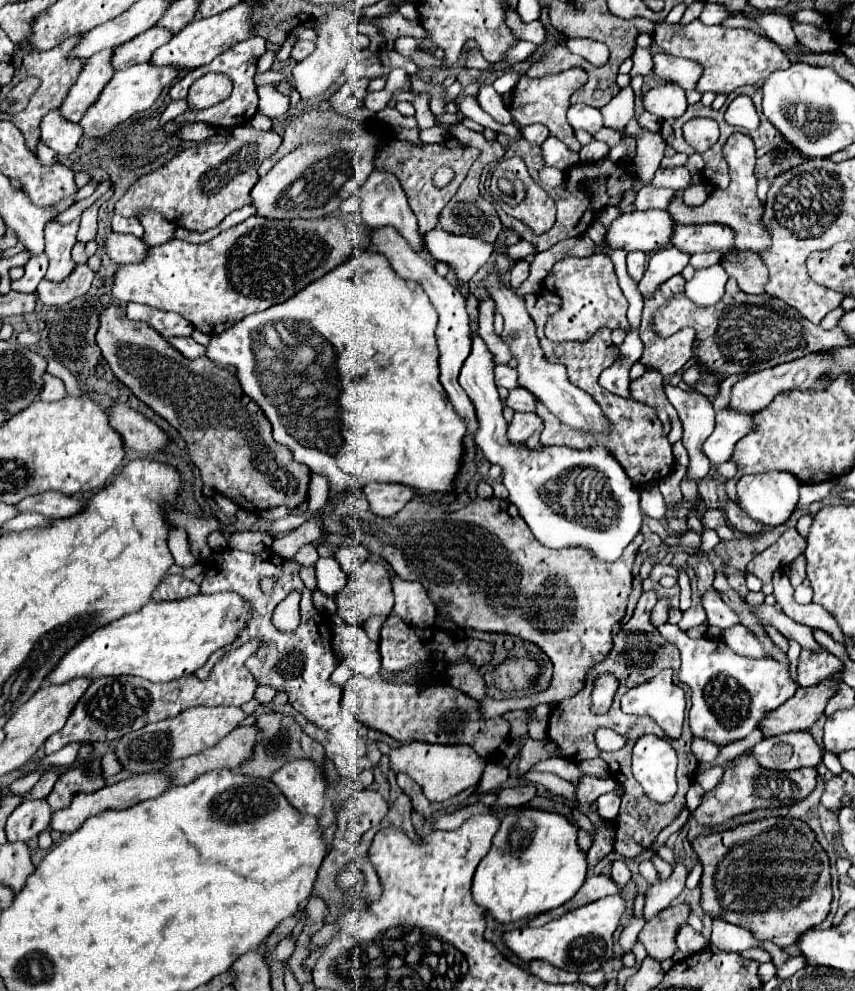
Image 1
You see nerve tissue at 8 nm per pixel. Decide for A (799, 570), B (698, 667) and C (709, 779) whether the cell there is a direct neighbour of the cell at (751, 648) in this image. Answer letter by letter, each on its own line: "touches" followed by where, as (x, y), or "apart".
A: apart
B: touches (737, 653)
C: apart

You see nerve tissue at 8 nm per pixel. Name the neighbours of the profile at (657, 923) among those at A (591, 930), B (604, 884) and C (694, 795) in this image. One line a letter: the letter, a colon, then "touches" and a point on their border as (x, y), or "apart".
A: apart
B: apart
C: apart

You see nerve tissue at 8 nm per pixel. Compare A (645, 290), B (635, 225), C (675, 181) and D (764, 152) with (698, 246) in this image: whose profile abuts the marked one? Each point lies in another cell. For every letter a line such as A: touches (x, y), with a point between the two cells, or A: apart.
A: touches (680, 249)
B: touches (673, 233)
C: apart
D: apart

